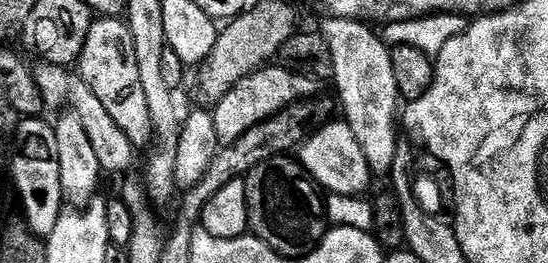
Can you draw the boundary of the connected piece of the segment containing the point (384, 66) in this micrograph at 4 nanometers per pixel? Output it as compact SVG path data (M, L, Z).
M326 17L320 35L331 50L333 66L333 84L341 94L339 102L343 108L344 121L351 126L355 138L363 146L364 156L368 160L370 171L374 174L388 175L394 166L399 134L395 128L395 118L399 116L397 104L398 82L391 65L391 50L384 39L363 25L362 21Z

